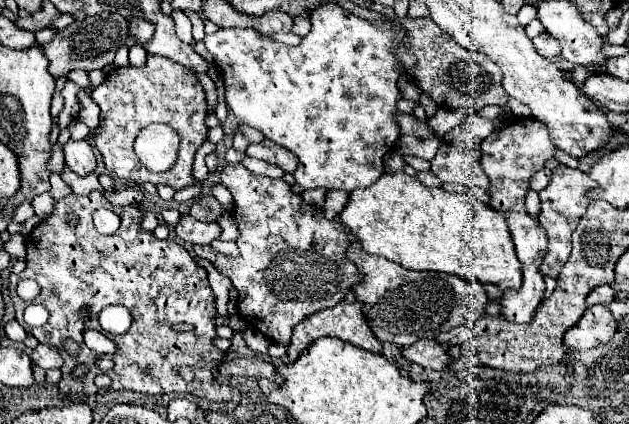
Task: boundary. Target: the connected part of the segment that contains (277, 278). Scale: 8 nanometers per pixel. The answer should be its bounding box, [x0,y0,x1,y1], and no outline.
[193,164,363,346]

